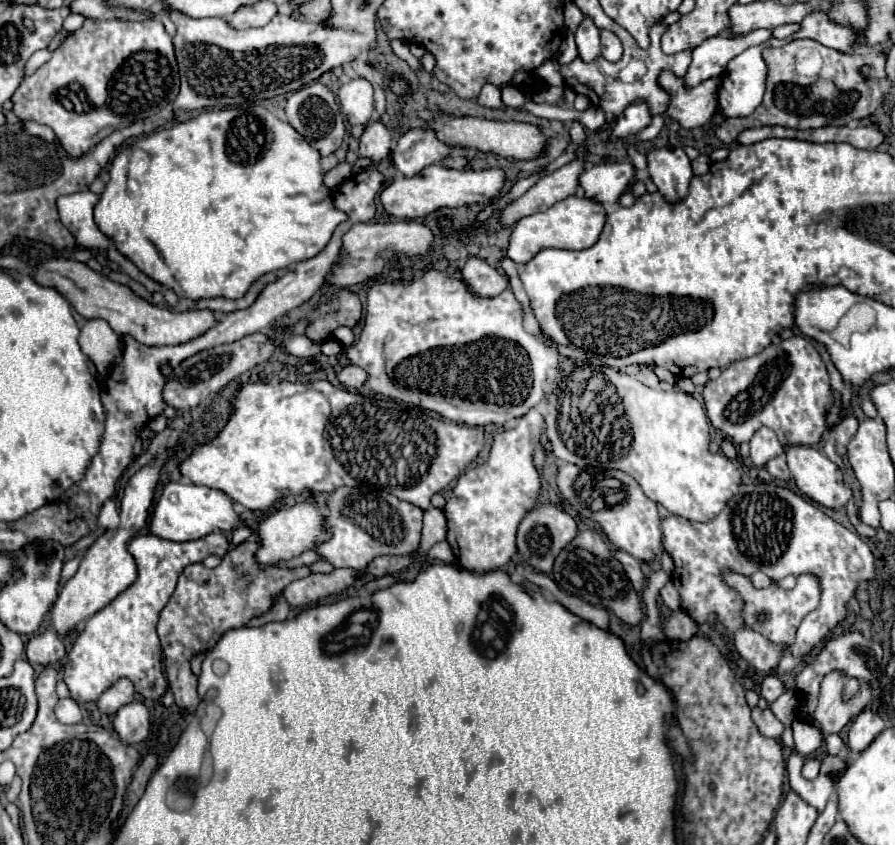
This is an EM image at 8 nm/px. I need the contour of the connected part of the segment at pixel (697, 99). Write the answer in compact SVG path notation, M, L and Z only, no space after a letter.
M664 71L660 75L660 85L672 95L666 115L676 119L686 129L712 121L712 117L718 113L718 103L714 101L714 89L718 89L718 81L720 79L710 79L694 89L686 89L682 79L670 71Z

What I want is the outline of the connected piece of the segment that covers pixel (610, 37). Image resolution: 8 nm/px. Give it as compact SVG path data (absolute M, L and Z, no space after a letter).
M600 31L600 39L602 39L602 57L606 57L612 63L618 61L622 57L620 39L612 31Z

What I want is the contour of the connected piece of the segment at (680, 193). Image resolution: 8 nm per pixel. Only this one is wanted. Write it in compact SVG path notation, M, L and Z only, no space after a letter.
M654 149L648 155L648 171L668 203L678 203L686 197L692 179L692 167L682 149Z

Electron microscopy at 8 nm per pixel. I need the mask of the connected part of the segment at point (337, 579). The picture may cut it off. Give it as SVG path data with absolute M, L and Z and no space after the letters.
M334 569L330 575L312 573L310 577L292 581L282 595L290 607L312 607L318 599L348 589L356 577L352 569Z

